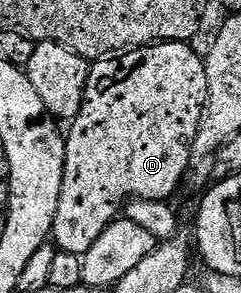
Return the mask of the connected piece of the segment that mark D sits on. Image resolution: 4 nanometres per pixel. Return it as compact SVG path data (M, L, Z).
M164 41L162 45L148 45L142 49L131 49L127 53L114 55L108 59L102 59L89 70L87 87L85 88L85 98L83 107L79 115L68 126L65 137L65 162L63 163L63 183L59 191L59 207L55 211L53 220L53 232L51 234L52 244L63 251L71 251L71 255L84 255L99 239L101 232L110 223L118 220L126 201L136 199L139 201L169 201L172 193L181 185L181 180L185 177L185 172L190 172L191 151L193 150L193 140L199 131L199 119L201 118L201 108L207 103L207 71L202 54L193 50L192 44L184 41Z

